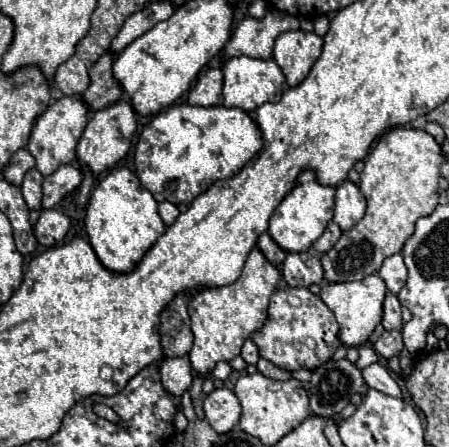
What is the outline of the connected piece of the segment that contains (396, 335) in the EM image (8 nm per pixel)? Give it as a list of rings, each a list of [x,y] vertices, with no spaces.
[[[385,330],[373,344],[373,350],[383,358],[393,358],[403,352],[403,338],[397,330]]]

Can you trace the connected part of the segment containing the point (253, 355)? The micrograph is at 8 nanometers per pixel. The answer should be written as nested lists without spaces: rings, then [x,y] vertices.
[[[251,338],[245,340],[245,344],[243,344],[243,348],[241,348],[241,358],[243,358],[247,364],[257,364],[257,360],[259,360],[259,350],[257,350],[257,346],[255,346],[255,342],[253,342]]]

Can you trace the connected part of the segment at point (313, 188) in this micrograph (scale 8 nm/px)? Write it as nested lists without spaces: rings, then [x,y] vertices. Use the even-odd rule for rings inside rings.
[[[305,170],[299,176],[297,186],[289,192],[289,196],[275,208],[271,220],[269,220],[269,236],[277,242],[279,248],[283,248],[289,254],[305,252],[317,242],[317,238],[325,232],[325,226],[333,218],[333,206],[335,206],[335,188],[321,186],[315,182],[313,172]]]

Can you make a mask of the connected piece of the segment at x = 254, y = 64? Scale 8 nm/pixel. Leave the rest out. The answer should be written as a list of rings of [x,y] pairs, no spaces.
[[[237,56],[225,62],[223,66],[223,106],[225,108],[241,108],[245,112],[253,112],[257,106],[265,102],[279,102],[285,90],[285,76],[275,60],[257,60],[249,56]]]

